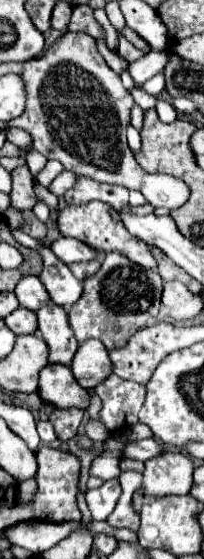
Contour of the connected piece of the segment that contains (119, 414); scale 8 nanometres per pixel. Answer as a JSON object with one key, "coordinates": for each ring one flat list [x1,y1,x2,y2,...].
{"coordinates":[[110,375,96,387,96,395,102,399,100,419,112,433,138,423,138,411,144,403,146,387,134,381,124,381,118,375]]}

